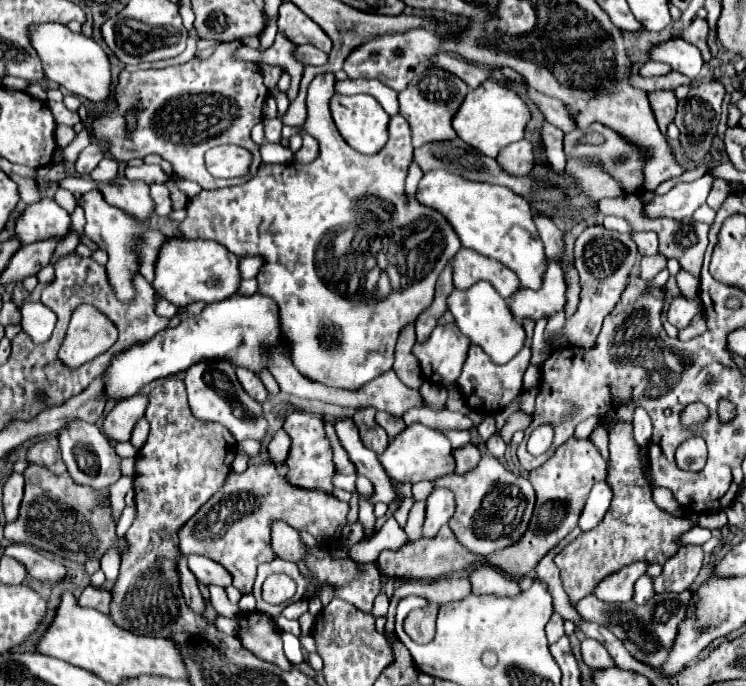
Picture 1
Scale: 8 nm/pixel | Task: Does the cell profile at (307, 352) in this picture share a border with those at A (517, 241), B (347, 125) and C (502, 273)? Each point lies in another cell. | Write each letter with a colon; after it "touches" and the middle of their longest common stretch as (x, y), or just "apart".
A: touches (443, 215)
B: touches (347, 142)
C: touches (455, 254)

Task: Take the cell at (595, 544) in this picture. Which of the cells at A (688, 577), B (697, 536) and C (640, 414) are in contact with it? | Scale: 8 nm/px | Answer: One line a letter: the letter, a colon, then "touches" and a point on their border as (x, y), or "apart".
A: touches (672, 555)
B: touches (681, 534)
C: touches (634, 438)

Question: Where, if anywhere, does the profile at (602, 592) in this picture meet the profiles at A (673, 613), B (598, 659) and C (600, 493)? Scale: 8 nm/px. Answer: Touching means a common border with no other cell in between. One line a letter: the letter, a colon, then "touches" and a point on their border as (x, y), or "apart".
A: touches (610, 602)
B: apart
C: apart

